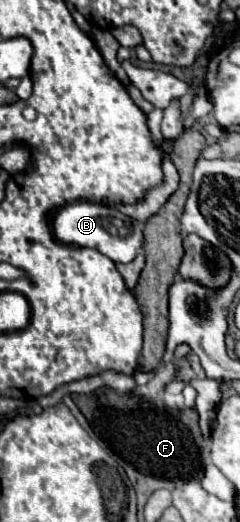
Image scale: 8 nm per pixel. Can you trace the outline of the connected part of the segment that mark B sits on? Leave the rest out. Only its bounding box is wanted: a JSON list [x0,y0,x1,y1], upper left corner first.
[53,202,143,262]

